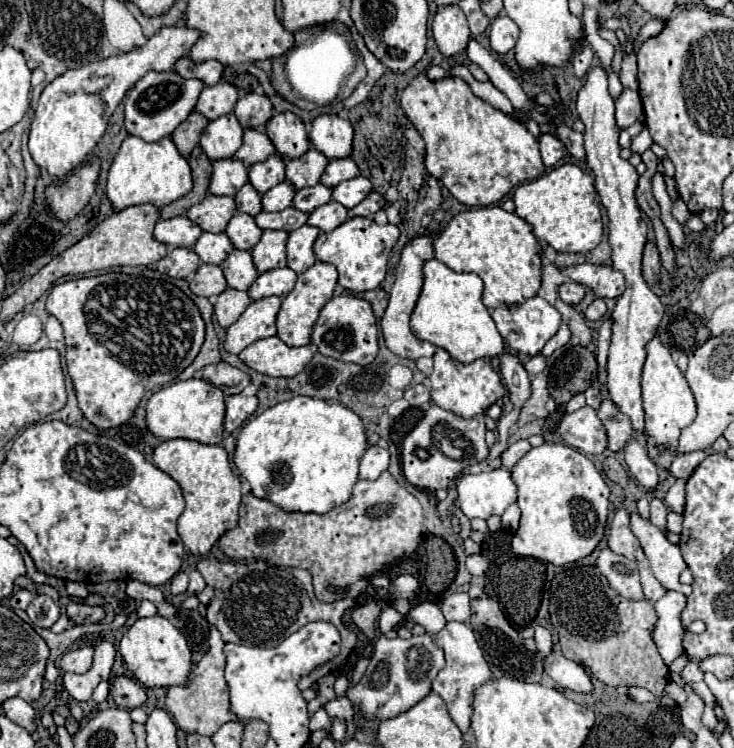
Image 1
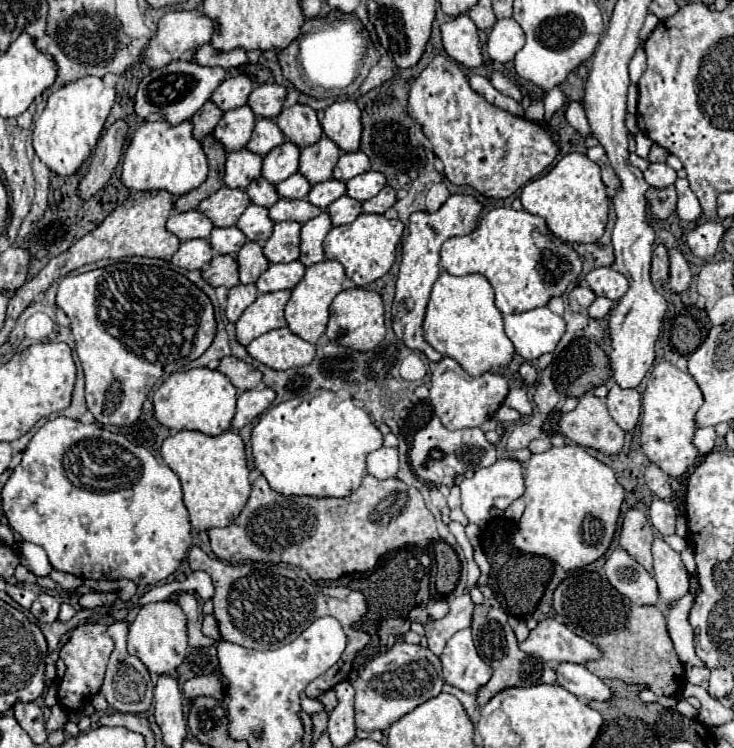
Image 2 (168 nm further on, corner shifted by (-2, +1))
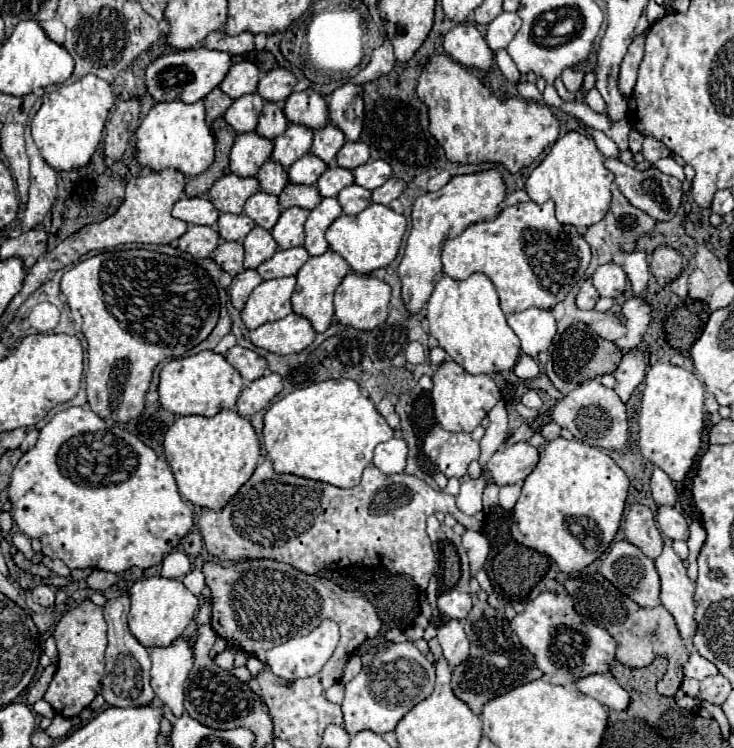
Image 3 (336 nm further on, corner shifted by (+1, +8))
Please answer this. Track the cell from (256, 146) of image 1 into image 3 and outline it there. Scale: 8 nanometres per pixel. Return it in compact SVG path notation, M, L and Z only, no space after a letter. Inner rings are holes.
M266 100L264 110L262 110L262 116L260 116L260 120L258 120L256 132L258 132L260 136L264 136L264 138L274 140L274 138L280 136L286 128L288 128L288 118L286 118L282 106Z

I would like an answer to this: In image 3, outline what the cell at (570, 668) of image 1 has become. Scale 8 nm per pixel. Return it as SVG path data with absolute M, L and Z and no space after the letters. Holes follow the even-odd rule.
M592 674L592 676L586 676L584 680L578 680L576 686L580 692L596 698L600 704L604 704L610 710L622 712L630 704L630 694L612 676Z

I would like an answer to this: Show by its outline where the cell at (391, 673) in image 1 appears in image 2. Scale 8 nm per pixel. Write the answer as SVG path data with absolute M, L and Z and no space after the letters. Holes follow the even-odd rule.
M397 641L387 653L371 659L359 677L353 681L355 689L355 725L363 731L387 731L391 723L413 711L417 705L437 697L443 687L441 661L423 645L409 645Z

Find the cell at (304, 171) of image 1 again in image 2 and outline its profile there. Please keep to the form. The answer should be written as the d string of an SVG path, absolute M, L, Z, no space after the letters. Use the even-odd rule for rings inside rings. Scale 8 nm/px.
M321 137L315 145L301 149L299 173L307 177L311 185L329 181L333 177L333 167L339 155L341 155L339 147L333 141L329 141L327 137Z

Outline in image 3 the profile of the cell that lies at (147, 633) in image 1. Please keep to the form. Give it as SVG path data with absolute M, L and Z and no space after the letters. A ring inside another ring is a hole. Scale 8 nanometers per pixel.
M150 576L144 580L134 582L128 588L130 596L130 612L128 612L128 626L130 632L144 644L146 648L164 646L176 640L176 636L182 636L184 628L194 618L200 598L194 596L178 578L162 578L162 576Z

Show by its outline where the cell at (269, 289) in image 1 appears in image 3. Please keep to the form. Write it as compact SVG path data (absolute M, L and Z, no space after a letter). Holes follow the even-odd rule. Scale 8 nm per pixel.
M304 246L278 250L270 260L260 264L256 270L264 280L282 278L282 276L294 276L308 258L310 258L310 254L306 252Z

